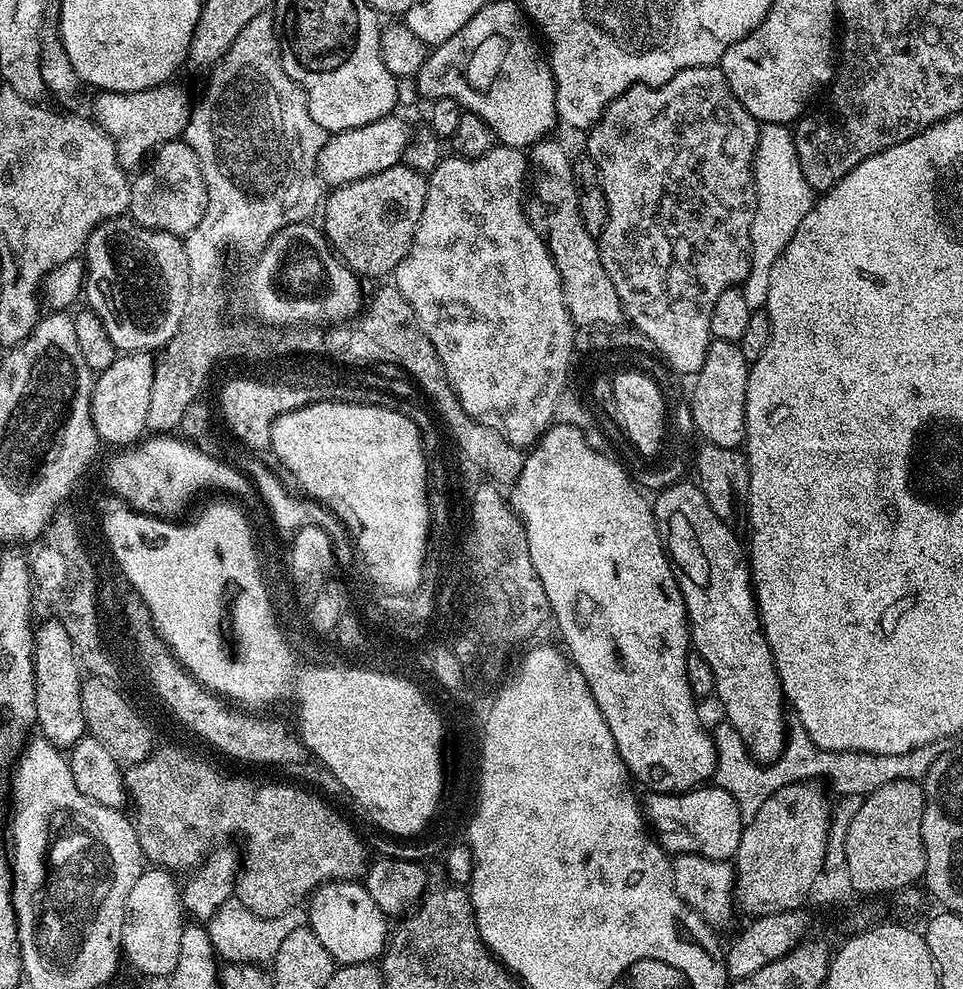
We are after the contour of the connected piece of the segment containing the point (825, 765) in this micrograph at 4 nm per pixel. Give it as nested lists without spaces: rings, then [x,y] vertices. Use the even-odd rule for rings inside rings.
[[[793,719],[787,725],[784,752],[771,764],[762,764],[759,760],[749,756],[748,748],[742,742],[740,735],[726,722],[720,722],[716,732],[714,728],[714,739],[716,741],[715,787],[726,790],[735,798],[740,807],[740,813],[745,818],[758,814],[762,802],[766,802],[770,794],[774,794],[787,784],[832,780],[831,791],[833,793],[836,791],[837,797],[848,795],[865,797],[869,792],[886,786],[886,782],[898,782],[899,780],[920,782],[923,781],[938,755],[937,749],[932,746],[915,748],[898,754],[827,752],[817,744],[813,744],[810,734],[804,729],[802,722],[797,719]]]

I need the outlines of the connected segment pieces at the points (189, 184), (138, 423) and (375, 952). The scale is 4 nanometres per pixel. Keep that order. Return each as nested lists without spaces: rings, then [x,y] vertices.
[[[177,138],[168,140],[155,149],[147,164],[139,173],[141,176],[132,180],[128,207],[131,219],[147,228],[169,232],[171,236],[183,238],[190,235],[194,226],[202,222],[207,206],[206,182],[202,178],[198,154],[190,150],[183,138]]]
[[[130,352],[117,355],[116,361],[104,372],[95,377],[92,386],[92,425],[108,446],[132,446],[145,435],[146,414],[150,410],[150,388],[154,360],[147,352]]]
[[[333,880],[330,884],[324,884],[312,893],[307,908],[309,920],[307,923],[310,929],[317,936],[318,941],[322,942],[322,946],[329,951],[337,965],[370,964],[383,957],[390,939],[390,927],[388,928],[390,920],[374,902],[374,898],[370,898],[368,889],[364,887],[363,883],[351,880]]]

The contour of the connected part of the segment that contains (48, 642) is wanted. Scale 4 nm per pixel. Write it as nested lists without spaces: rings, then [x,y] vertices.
[[[45,619],[45,624],[35,629],[36,661],[34,682],[36,683],[36,724],[39,735],[50,741],[59,750],[70,750],[86,735],[82,718],[82,694],[80,676],[75,662],[70,637],[64,635],[59,621]]]

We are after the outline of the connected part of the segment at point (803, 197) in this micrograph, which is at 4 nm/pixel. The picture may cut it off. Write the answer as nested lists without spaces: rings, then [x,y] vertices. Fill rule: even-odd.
[[[766,124],[760,129],[756,143],[756,157],[752,160],[752,181],[756,187],[756,209],[754,222],[750,226],[752,243],[752,265],[750,274],[744,279],[742,291],[746,302],[754,310],[768,303],[770,294],[770,270],[774,262],[786,250],[786,246],[802,226],[802,218],[810,214],[814,206],[814,193],[802,166],[798,162],[796,138],[791,127],[782,124]]]

